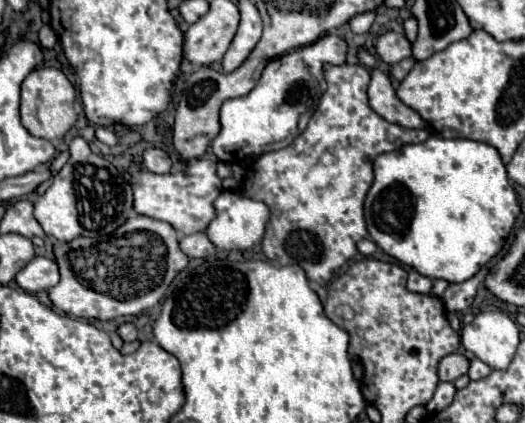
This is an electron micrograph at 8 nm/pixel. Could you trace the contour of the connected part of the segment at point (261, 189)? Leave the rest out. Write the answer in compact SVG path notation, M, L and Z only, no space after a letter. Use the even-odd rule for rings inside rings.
M326 65L324 73L328 81L328 91L320 97L320 105L314 111L308 129L302 135L298 135L290 147L260 155L252 165L242 187L242 193L246 197L266 203L272 213L262 239L264 255L270 261L276 261L278 265L300 265L306 271L306 277L320 285L326 285L332 279L332 275L350 257L354 257L356 243L368 235L362 205L374 181L372 173L374 157L378 157L380 153L390 153L394 149L400 149L402 145L422 143L430 135L426 129L410 131L400 125L388 123L370 109L366 95L370 83L370 71L364 65L342 65L342 67Z

